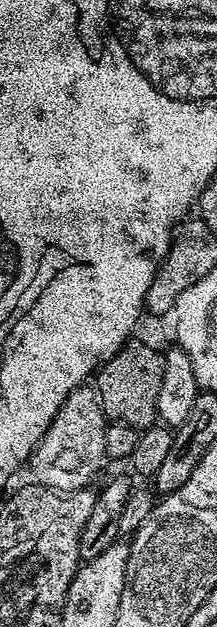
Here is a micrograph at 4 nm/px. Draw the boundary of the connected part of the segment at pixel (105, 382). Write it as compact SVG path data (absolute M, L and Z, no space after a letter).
M138 338L124 344L123 349L116 356L109 358L94 373L93 387L99 395L99 401L103 407L103 413L108 421L133 426L140 430L152 427L157 420L157 394L161 390L161 374L165 374L164 353L158 352L151 344L142 344Z

